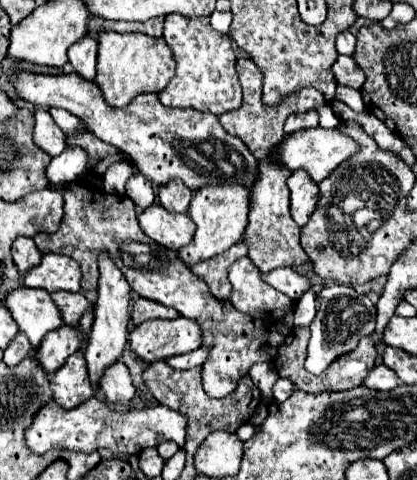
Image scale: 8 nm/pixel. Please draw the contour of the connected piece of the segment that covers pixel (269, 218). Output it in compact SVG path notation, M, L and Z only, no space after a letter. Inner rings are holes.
M263 157L259 161L257 183L253 183L253 199L249 211L249 225L245 229L243 241L249 247L249 259L259 267L261 273L271 271L275 267L295 267L309 263L309 257L299 245L299 225L293 223L289 213L289 189L287 179L291 171L277 163L275 159Z

